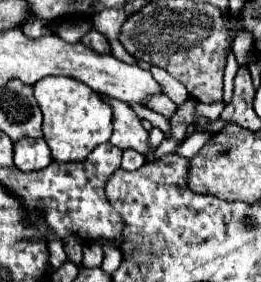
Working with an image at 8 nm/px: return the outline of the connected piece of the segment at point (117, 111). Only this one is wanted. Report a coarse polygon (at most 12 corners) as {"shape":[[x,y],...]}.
{"shape":[[104,97],[112,107],[118,149],[148,151],[148,131],[130,105]]}

